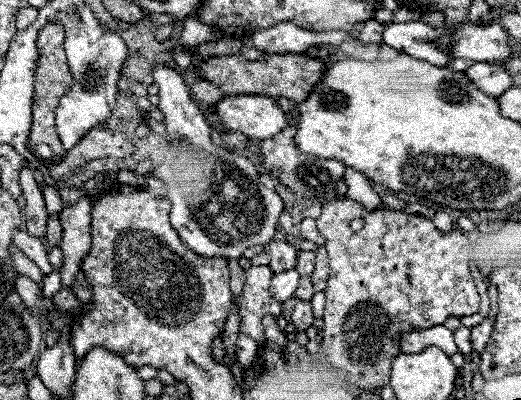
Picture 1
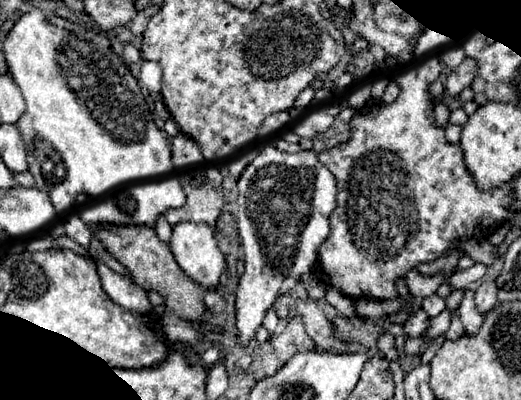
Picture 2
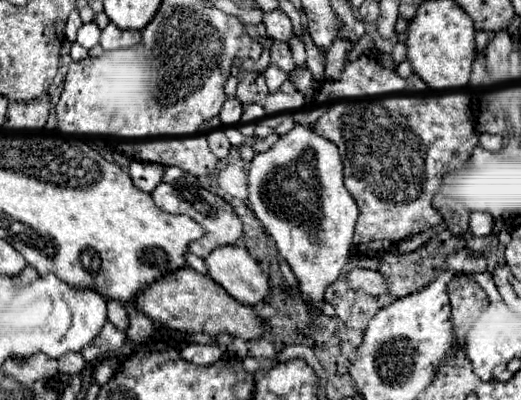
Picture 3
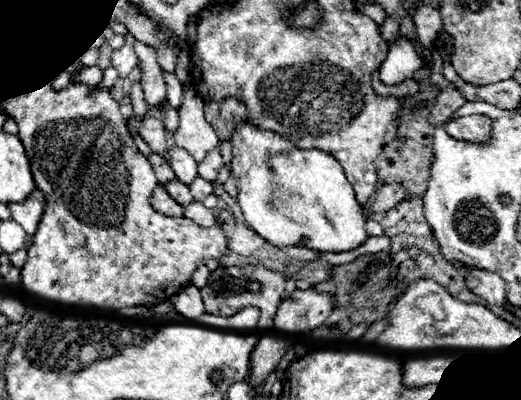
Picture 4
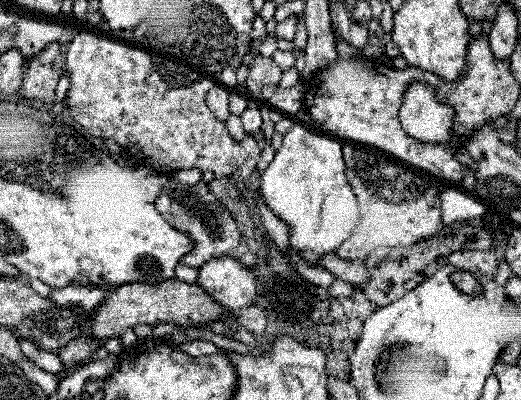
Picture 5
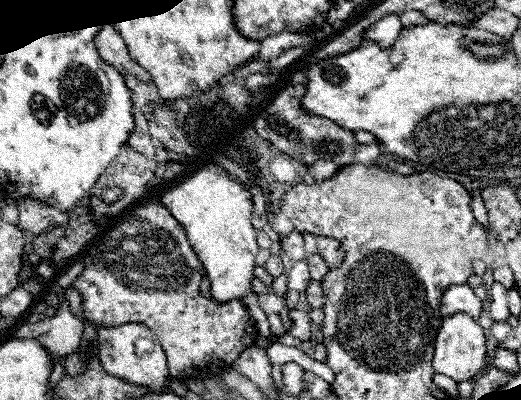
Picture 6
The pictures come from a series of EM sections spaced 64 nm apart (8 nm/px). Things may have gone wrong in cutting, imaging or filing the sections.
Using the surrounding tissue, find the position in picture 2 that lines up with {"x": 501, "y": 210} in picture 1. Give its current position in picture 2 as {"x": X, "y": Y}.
{"x": 96, "y": 42}

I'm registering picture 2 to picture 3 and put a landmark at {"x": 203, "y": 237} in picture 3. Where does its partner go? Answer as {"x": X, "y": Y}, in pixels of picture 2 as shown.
{"x": 176, "y": 206}

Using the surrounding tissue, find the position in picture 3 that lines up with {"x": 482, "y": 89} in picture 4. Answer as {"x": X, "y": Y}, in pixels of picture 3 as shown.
{"x": 511, "y": 278}

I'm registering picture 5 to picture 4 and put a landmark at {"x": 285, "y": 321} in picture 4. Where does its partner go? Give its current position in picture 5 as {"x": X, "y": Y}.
{"x": 218, "y": 273}

